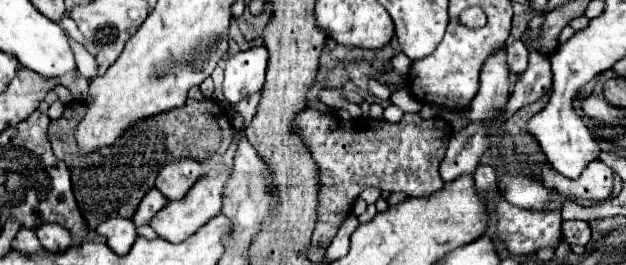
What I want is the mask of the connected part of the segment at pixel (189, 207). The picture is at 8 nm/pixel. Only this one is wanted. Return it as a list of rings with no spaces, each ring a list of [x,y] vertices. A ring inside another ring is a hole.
[[[217,164],[215,172],[203,176],[203,180],[197,180],[197,184],[187,192],[187,196],[183,200],[169,202],[163,210],[159,210],[155,214],[155,218],[149,222],[149,226],[163,240],[169,240],[175,244],[183,242],[187,236],[195,234],[203,224],[207,224],[211,218],[215,218],[221,212],[221,190],[223,190],[223,184],[227,182],[229,174],[231,174],[229,168],[225,168],[223,164]]]

